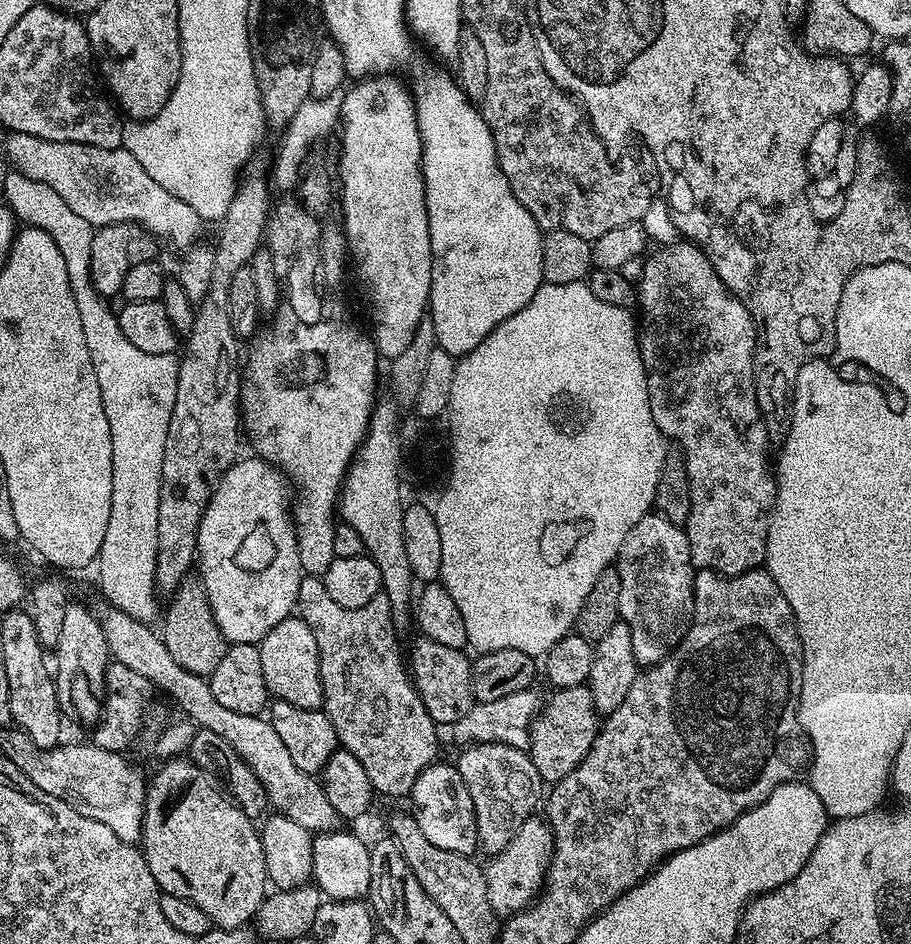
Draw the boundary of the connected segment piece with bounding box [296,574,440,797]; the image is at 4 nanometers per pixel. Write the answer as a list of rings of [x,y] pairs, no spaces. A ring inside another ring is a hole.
[[[304,574],[298,586],[296,612],[306,622],[306,626],[314,630],[314,638],[318,642],[320,677],[324,691],[322,711],[334,726],[339,747],[358,758],[366,770],[366,778],[370,778],[373,793],[407,797],[414,782],[418,782],[418,774],[437,763],[436,751],[440,748],[440,740],[436,737],[438,726],[430,718],[412,683],[405,653],[404,656],[400,653],[400,640],[396,637],[398,625],[392,614],[390,598],[386,598],[381,590],[377,596],[370,598],[370,602],[366,602],[366,606],[338,606],[334,598],[330,598],[321,577]]]

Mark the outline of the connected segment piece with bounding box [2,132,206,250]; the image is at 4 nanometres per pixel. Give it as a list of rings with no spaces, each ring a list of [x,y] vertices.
[[[8,132],[5,137],[2,151],[8,156],[9,165],[26,178],[52,186],[91,226],[139,224],[153,237],[169,240],[179,250],[187,250],[201,239],[200,231],[206,227],[205,221],[192,206],[154,182],[123,146],[103,148],[78,142],[54,142],[21,132]]]

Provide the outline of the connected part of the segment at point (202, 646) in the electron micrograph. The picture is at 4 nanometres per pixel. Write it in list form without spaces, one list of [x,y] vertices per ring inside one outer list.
[[[196,578],[184,580],[167,604],[168,609],[165,612],[163,609],[162,612],[162,639],[166,650],[170,650],[174,662],[178,662],[178,666],[182,666],[190,674],[211,677],[212,672],[218,670],[218,662],[222,662],[230,645],[225,640],[222,630],[218,630],[218,622],[214,622],[214,614],[210,610],[210,602],[203,584]]]

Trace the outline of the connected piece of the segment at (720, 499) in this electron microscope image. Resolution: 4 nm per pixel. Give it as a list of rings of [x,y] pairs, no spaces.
[[[679,242],[660,248],[652,257],[644,260],[644,269],[638,281],[638,335],[640,337],[640,357],[646,370],[646,386],[650,394],[650,414],[654,414],[654,422],[658,430],[669,441],[675,442],[684,452],[690,482],[690,514],[686,531],[690,542],[690,558],[697,569],[705,568],[720,576],[737,576],[758,568],[764,564],[766,554],[766,538],[768,537],[768,521],[772,515],[772,506],[776,503],[776,478],[773,469],[768,469],[768,448],[770,441],[768,431],[762,422],[762,414],[756,397],[754,386],[754,370],[752,359],[756,353],[756,324],[746,306],[733,292],[723,284],[714,270],[707,254],[697,244]]]

